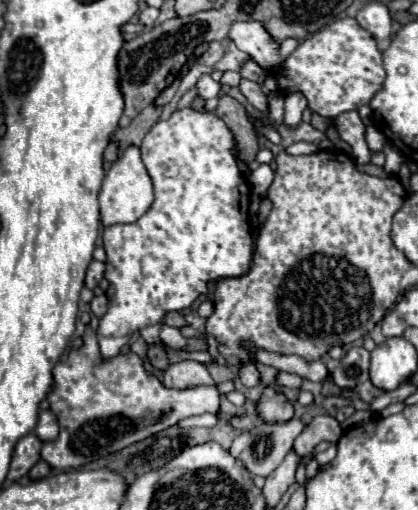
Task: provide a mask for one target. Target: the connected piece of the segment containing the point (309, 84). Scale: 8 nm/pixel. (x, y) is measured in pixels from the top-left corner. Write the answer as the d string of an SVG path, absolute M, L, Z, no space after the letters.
M354 18L336 20L334 24L330 24L330 26L322 28L320 32L312 34L308 40L300 42L296 46L296 50L288 56L286 66L276 74L282 92L300 90L308 98L308 108L318 112L324 118L336 118L342 112L358 110L360 106L368 104L372 100L372 96L382 88L384 76L386 76L386 72L382 68L382 54L376 48L374 36L368 30L360 28Z

